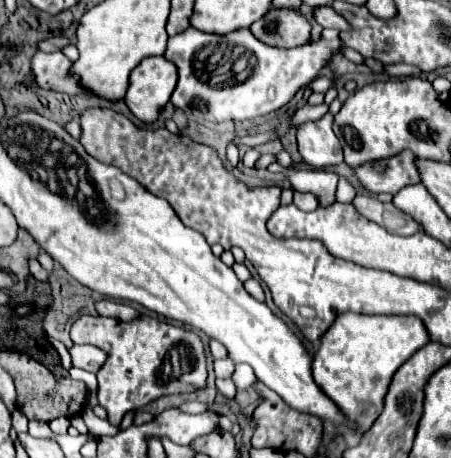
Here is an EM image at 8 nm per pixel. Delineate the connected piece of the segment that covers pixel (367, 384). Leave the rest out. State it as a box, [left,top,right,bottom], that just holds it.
[313,312,429,436]

